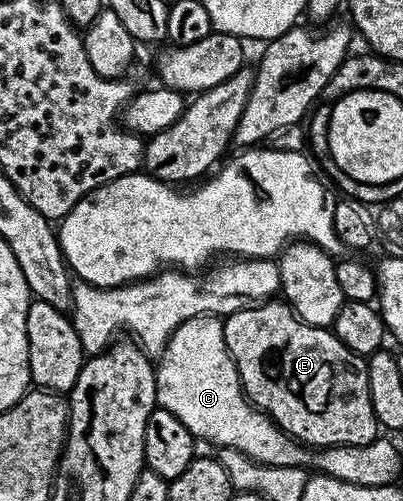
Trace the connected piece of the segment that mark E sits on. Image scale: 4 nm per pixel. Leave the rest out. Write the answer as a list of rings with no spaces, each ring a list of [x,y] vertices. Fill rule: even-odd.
[[[271,298],[225,317],[222,329],[230,356],[238,365],[238,376],[246,399],[295,440],[319,449],[360,446],[372,442],[379,435],[380,425],[368,394],[366,360],[348,350],[348,346],[344,346],[330,328],[306,324],[290,309],[289,304]]]

